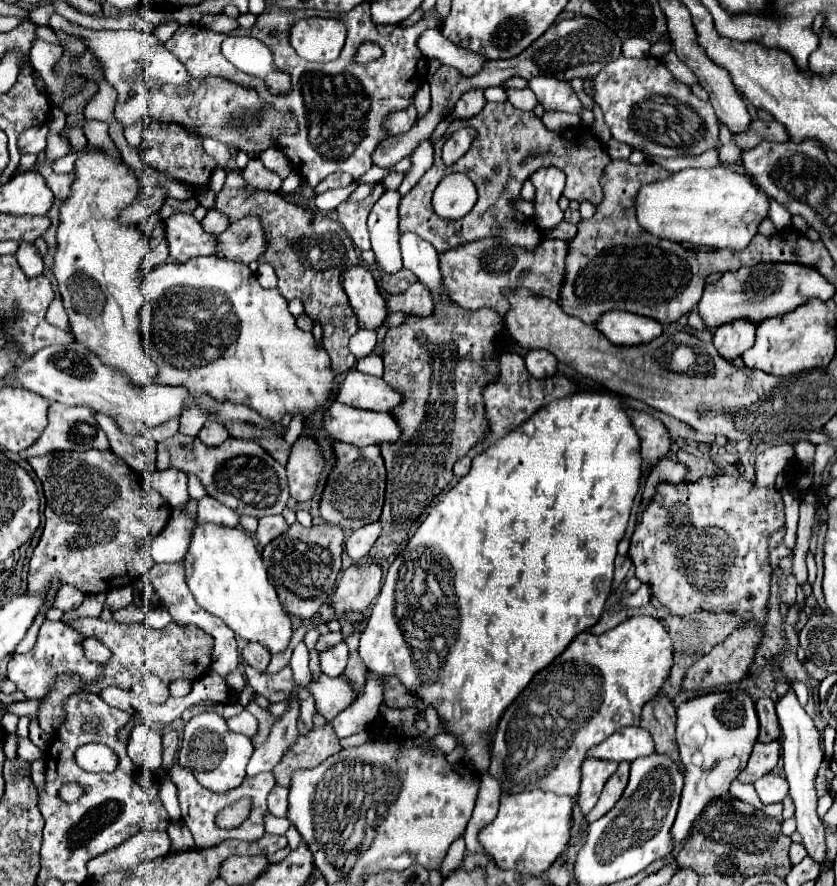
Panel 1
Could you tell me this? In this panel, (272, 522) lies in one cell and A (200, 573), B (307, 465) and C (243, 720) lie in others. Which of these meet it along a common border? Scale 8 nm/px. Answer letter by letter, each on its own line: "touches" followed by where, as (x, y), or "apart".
A: touches (255, 541)
B: apart
C: apart

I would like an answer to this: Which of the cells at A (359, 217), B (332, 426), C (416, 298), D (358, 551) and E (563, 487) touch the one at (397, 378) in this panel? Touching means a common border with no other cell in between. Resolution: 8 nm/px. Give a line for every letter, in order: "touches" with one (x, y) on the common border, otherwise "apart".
A: apart
B: touches (399, 430)
C: touches (422, 315)
D: touches (378, 537)
E: touches (447, 488)

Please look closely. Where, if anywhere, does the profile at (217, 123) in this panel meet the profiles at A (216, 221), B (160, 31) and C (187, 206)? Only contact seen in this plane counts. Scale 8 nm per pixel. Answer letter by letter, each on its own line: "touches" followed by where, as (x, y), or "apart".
A: apart
B: touches (157, 38)
C: apart

